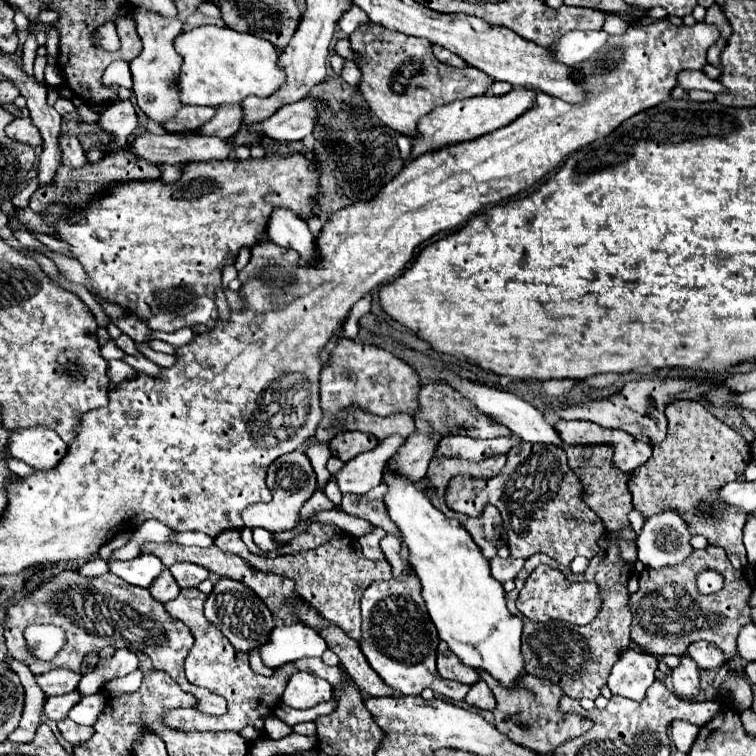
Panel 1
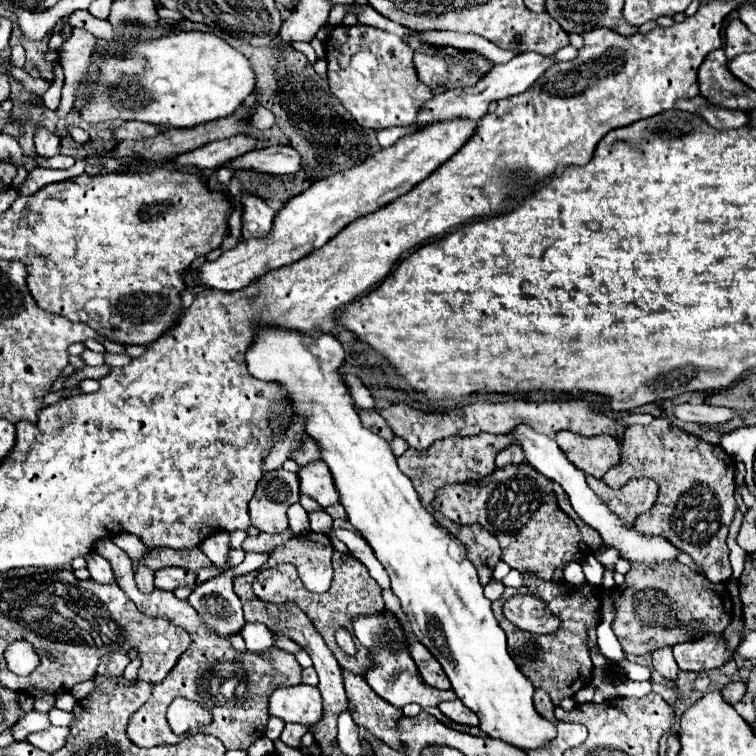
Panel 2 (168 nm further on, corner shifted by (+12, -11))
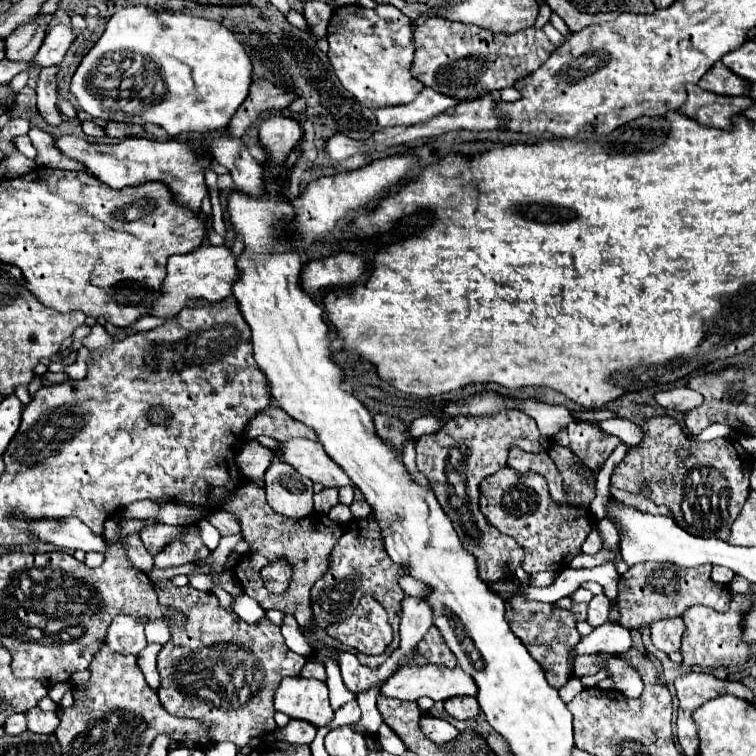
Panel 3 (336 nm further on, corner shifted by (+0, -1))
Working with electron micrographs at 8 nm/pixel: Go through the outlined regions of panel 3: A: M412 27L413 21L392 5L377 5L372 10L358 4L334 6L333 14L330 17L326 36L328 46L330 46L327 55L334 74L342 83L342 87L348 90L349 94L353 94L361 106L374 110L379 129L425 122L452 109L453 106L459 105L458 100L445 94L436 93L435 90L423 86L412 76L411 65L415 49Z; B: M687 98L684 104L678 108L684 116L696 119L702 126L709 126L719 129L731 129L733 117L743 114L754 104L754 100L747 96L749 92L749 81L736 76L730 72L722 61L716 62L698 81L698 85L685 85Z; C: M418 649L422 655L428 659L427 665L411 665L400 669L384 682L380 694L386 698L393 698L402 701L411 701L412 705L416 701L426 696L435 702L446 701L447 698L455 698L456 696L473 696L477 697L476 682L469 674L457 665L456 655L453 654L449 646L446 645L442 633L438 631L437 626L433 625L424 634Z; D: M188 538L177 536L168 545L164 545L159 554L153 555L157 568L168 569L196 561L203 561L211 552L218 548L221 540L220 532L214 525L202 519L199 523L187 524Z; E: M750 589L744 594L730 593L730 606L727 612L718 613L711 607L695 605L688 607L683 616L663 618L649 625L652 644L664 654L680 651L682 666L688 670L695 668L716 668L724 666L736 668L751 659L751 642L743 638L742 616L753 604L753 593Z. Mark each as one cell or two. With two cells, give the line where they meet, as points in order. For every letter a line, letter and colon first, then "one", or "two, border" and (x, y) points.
A: two, border (424, 86), (417, 96), (406, 104), (387, 105), (374, 110)
B: two, border (697, 85), (715, 93), (746, 95)
C: two, border (428, 663), (442, 664), (447, 667), (454, 667), (456, 664)
D: two, border (199, 523), (200, 537), (210, 552)
E: two, border (681, 616), (684, 628), (681, 634), (679, 650)

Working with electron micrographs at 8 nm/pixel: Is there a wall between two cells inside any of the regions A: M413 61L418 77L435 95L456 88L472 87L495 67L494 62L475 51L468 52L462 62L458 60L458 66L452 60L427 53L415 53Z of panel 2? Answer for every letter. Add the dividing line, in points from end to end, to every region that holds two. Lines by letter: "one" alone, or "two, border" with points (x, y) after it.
A: one

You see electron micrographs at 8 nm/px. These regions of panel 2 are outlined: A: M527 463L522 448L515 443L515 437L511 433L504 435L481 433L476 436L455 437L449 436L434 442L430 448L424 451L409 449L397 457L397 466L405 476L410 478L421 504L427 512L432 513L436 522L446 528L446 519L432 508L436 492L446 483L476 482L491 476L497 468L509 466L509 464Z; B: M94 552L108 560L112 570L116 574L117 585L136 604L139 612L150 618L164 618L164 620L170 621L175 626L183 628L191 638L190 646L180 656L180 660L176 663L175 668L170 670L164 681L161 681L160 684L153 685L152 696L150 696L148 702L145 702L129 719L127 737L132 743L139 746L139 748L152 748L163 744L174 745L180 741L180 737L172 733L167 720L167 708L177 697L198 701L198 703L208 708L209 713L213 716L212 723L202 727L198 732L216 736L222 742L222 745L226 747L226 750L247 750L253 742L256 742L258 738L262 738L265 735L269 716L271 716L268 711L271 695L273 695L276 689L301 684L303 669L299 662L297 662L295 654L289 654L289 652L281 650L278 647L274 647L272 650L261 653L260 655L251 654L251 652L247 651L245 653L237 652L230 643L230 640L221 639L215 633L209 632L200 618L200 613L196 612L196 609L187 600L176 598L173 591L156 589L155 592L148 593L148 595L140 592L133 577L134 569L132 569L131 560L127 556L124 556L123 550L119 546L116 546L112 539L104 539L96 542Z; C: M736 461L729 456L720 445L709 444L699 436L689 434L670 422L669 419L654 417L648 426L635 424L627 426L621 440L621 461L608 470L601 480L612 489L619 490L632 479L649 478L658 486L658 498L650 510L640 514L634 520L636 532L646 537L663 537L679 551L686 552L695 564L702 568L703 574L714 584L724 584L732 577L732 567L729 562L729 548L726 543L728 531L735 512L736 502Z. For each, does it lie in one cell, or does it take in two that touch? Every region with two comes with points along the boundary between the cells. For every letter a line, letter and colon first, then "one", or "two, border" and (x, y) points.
A: two, border (514, 443), (504, 446), (495, 455), (494, 464), (497, 467)
B: one
C: one

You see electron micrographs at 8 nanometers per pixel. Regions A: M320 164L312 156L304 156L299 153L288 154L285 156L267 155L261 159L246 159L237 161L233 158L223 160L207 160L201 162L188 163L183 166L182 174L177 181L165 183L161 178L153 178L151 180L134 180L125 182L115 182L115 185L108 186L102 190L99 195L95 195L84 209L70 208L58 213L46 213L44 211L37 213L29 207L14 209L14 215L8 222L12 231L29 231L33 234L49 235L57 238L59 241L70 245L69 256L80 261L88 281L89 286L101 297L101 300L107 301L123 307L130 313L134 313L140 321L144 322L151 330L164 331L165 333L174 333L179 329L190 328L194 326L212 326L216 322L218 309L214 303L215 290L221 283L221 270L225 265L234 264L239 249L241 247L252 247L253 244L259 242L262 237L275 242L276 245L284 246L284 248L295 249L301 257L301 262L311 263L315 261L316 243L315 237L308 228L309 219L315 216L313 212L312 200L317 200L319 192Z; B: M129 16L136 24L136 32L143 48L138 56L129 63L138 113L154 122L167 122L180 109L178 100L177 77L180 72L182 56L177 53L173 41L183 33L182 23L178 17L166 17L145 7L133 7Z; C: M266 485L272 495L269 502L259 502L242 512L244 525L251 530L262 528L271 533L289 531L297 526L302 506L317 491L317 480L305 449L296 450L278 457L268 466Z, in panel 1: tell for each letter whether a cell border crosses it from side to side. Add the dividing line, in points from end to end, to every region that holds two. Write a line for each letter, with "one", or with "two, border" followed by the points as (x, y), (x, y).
A: two, border (307, 221), (287, 207), (276, 207), (267, 218), (264, 236)
B: one
C: one

